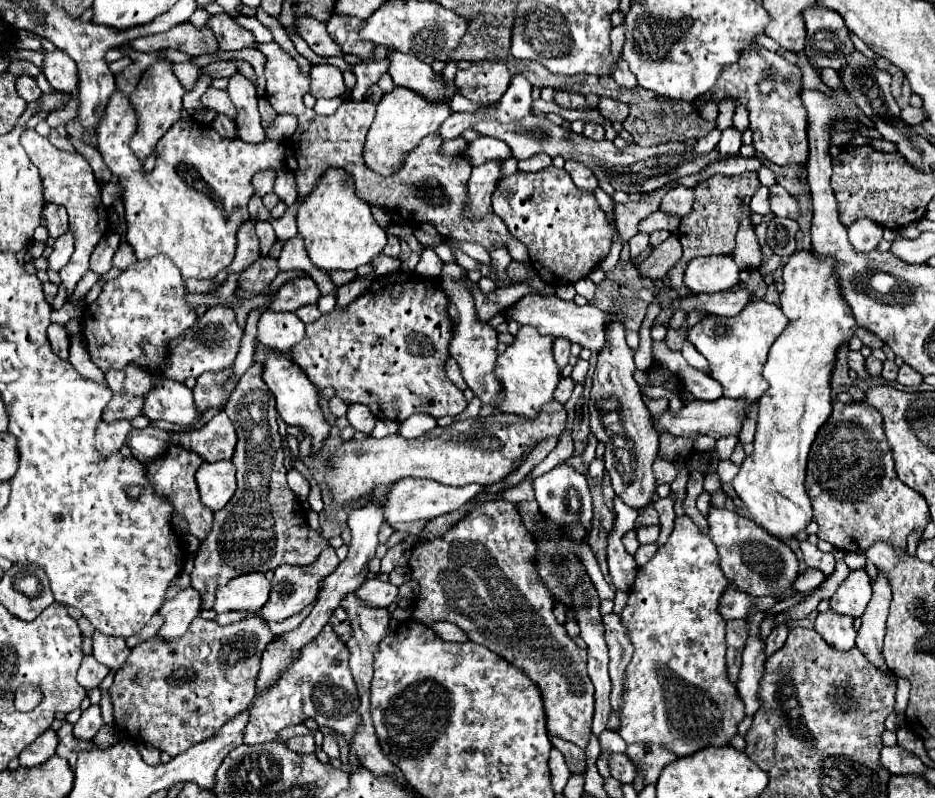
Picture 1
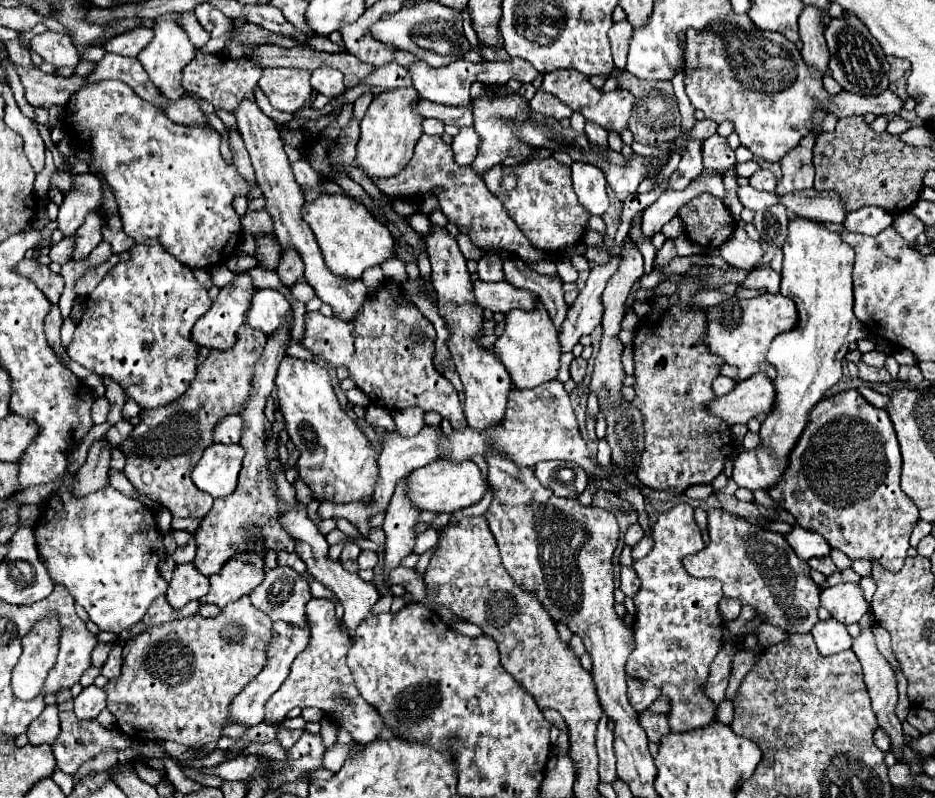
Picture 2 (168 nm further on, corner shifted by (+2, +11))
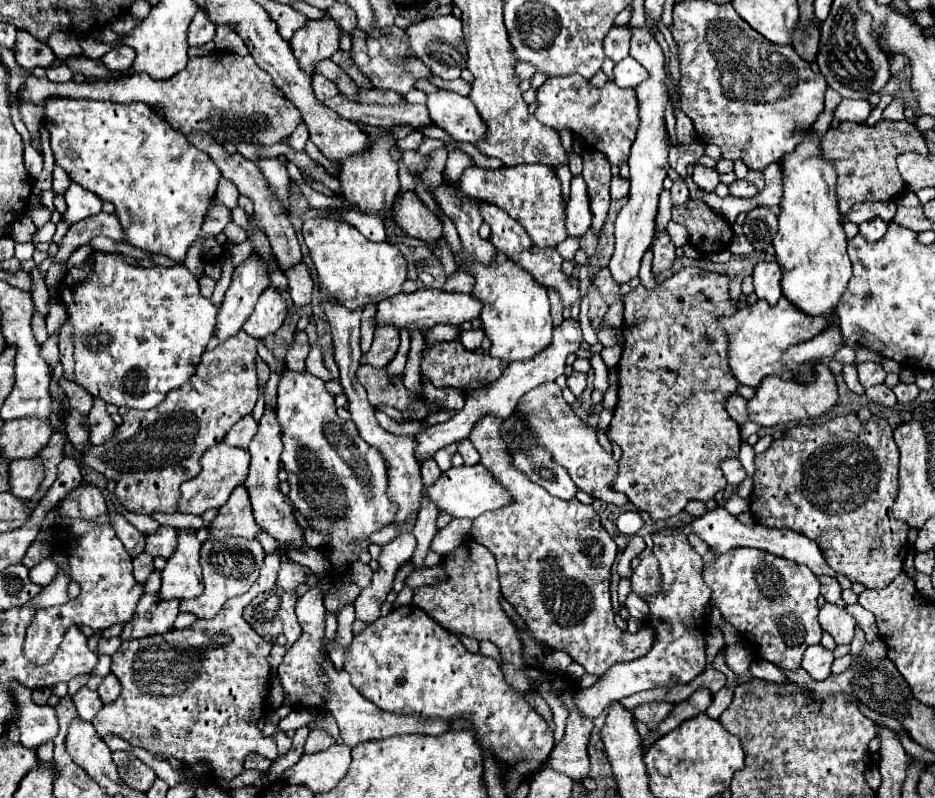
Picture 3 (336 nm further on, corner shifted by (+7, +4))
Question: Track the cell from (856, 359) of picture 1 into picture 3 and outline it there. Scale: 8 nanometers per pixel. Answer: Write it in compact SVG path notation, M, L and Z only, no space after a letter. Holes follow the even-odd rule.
M884 383L878 385L878 387L868 387L864 393L868 395L870 401L880 403L880 405L884 405L884 407L894 407L894 405L896 405L896 397L894 397L892 389L888 389Z

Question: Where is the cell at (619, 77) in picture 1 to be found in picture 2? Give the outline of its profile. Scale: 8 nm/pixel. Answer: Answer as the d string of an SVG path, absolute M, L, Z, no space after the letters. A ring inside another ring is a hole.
M627 20L613 24L609 30L613 60L615 60L615 66L621 70L625 68L625 62L627 62L627 48L629 48L631 36L633 36L633 28L631 24L627 24Z

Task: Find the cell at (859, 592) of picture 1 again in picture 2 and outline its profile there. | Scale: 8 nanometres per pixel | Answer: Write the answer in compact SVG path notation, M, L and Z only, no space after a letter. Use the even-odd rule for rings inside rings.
M837 584L833 588L823 590L821 606L827 608L831 616L845 626L859 622L861 616L869 612L859 584Z

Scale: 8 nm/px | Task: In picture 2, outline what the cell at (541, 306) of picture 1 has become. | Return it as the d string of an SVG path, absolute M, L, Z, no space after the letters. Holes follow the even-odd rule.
M473 282L473 296L475 304L481 308L487 308L491 312L509 312L513 308L531 310L537 302L537 294L529 290L515 288L507 282Z

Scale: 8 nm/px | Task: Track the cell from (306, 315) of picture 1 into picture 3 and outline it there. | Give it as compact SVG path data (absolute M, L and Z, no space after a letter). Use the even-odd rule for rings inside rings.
M298 263L286 271L286 277L288 277L288 291L294 305L296 307L308 305L312 301L312 289L314 289L310 269L304 263Z

